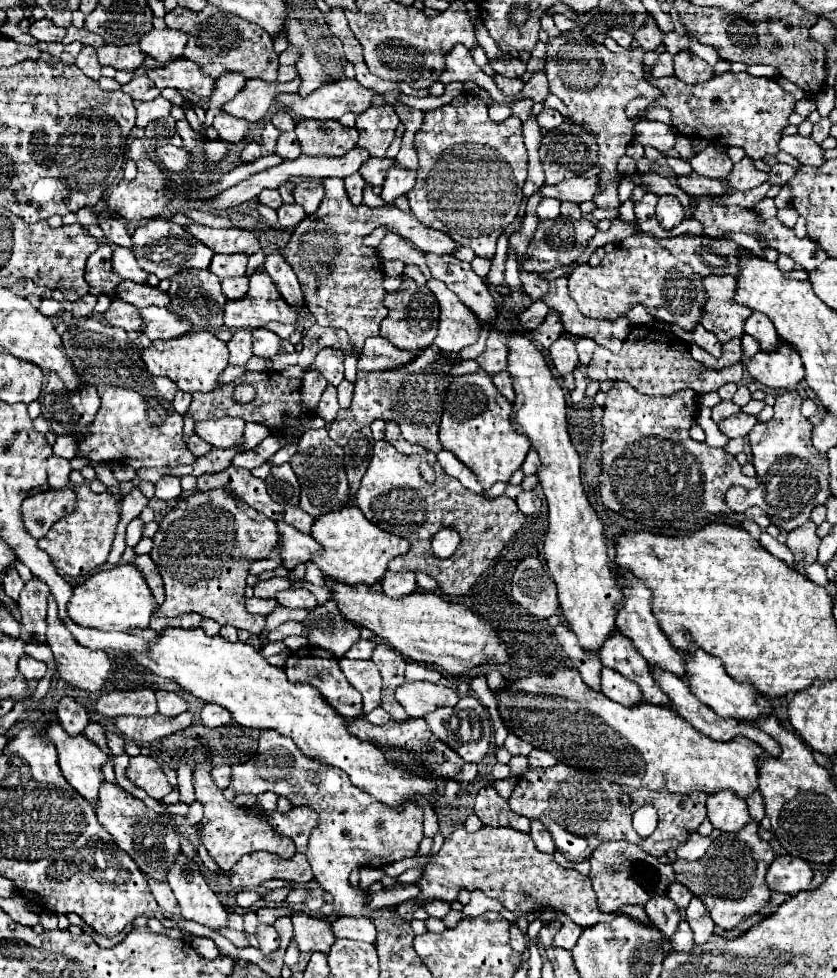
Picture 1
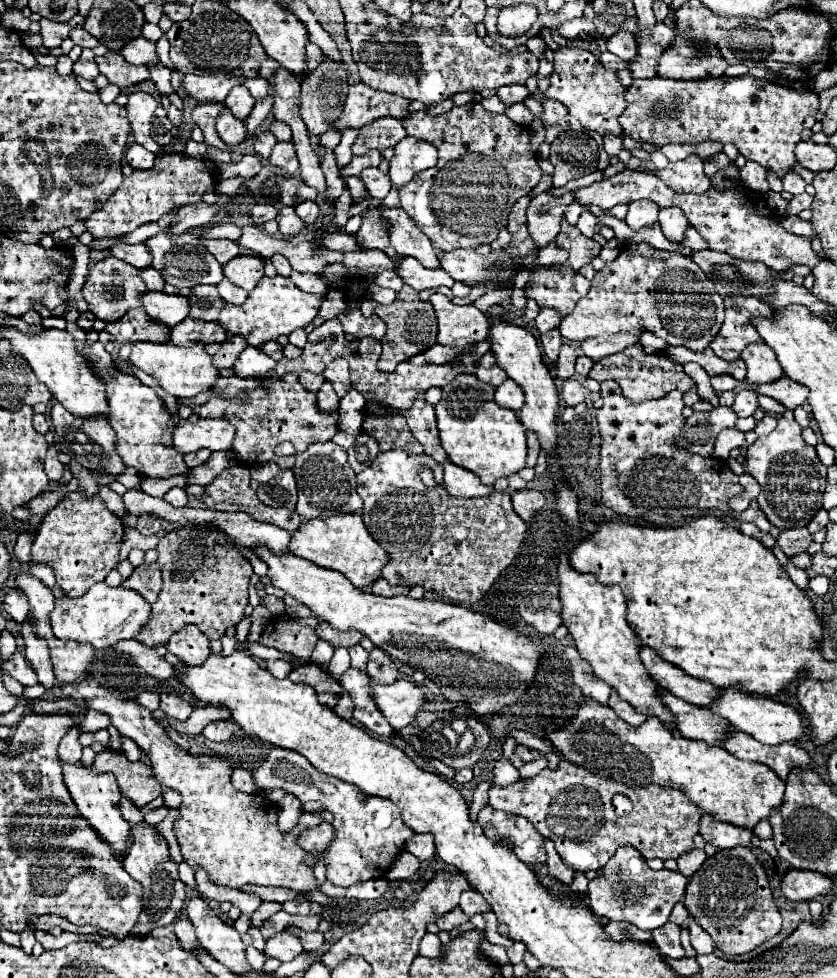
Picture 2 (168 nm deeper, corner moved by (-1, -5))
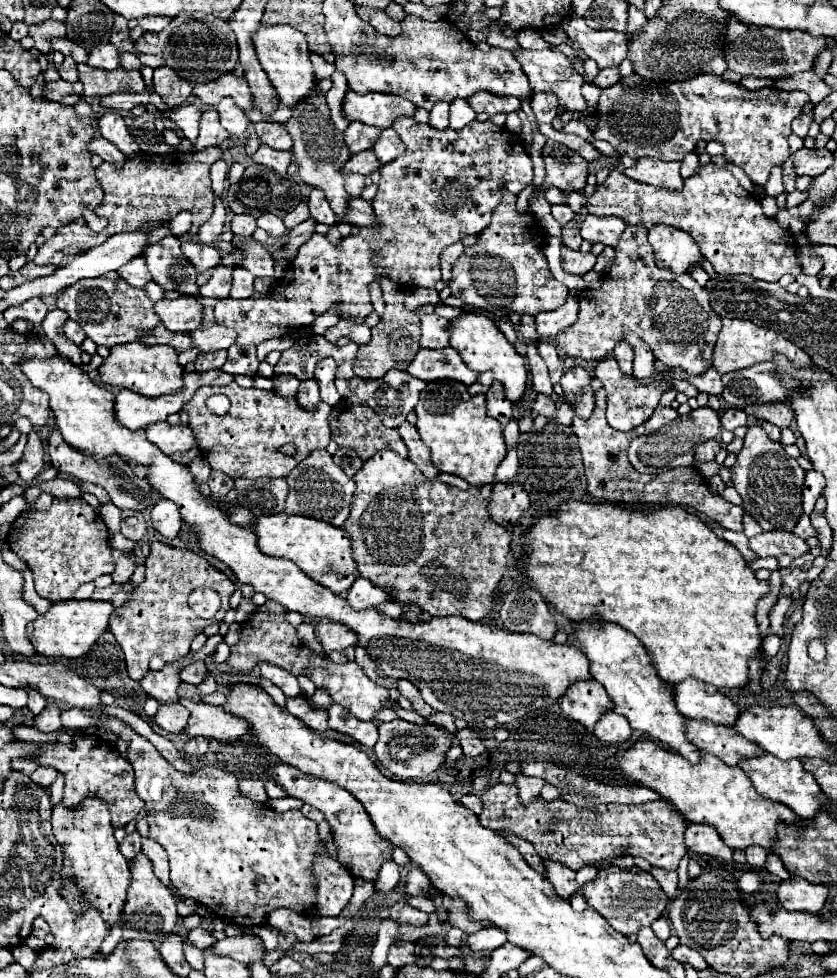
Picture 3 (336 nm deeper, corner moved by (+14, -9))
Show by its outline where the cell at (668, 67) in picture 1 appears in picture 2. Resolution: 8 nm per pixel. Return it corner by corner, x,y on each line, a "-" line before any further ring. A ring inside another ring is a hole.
637,56
637,58
629,60
629,70
631,70
633,78
653,78
653,76
657,76
655,66
657,66
655,58

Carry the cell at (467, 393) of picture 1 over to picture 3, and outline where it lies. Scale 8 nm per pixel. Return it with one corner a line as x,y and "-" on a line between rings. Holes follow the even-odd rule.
432,380
420,392
416,406
416,428
422,442
432,452
432,462
440,472
460,476
470,486
494,482
498,464
504,460
508,448
502,436
502,424
486,414
484,394
470,396
466,384
456,380

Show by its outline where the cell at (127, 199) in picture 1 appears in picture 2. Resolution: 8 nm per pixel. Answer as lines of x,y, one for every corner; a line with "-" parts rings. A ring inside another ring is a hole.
178,153
157,156
151,169
135,169
131,176
123,178
121,188
109,198
109,202
87,218
85,230
93,238
119,238
143,224
161,220
169,210
173,210
173,206
199,202
203,194
215,190
217,176
217,166
209,158
191,158

